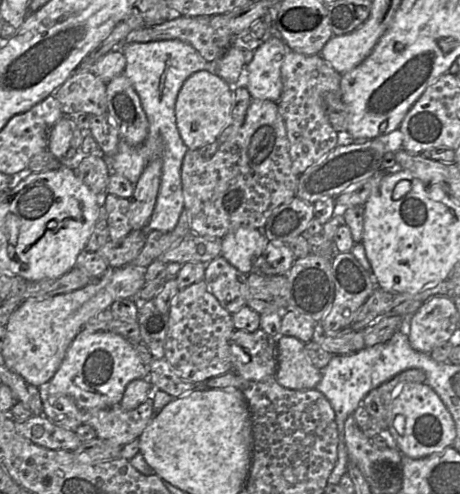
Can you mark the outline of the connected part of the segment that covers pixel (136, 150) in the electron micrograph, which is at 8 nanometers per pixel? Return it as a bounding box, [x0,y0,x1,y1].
[104,40,217,235]

